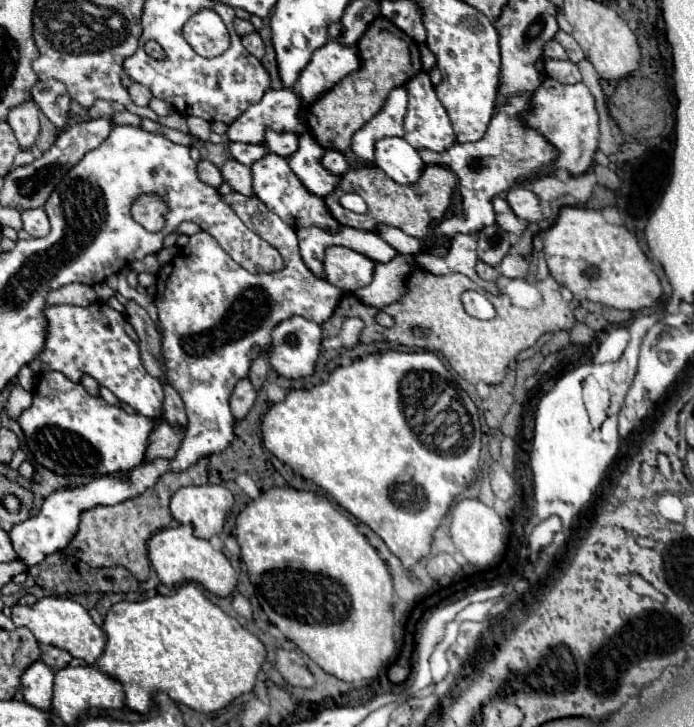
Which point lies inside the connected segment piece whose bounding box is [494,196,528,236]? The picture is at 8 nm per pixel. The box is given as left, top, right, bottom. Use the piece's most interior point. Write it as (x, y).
(505, 218)

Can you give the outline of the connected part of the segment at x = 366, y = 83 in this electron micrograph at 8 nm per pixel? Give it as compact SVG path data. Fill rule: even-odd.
M376 18L370 28L366 30L366 34L360 38L358 42L358 50L360 50L360 58L362 58L362 66L358 72L346 76L340 84L336 84L330 92L326 92L322 98L318 98L310 108L308 108L308 128L312 132L312 136L328 150L340 150L340 152L346 152L348 158L352 160L350 156L350 140L352 140L352 134L356 130L360 130L370 118L374 118L386 104L386 98L390 94L392 88L396 86L404 86L412 76L420 74L422 72L422 60L420 60L420 50L418 50L418 44L408 38L402 30L396 30L396 26L392 26L392 22L388 22L386 18Z

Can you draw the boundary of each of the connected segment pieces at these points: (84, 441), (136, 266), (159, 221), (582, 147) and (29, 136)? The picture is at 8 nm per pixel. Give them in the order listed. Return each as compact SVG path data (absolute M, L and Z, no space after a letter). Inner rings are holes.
M60 372L40 376L34 402L18 416L26 446L36 464L62 476L110 476L130 472L144 460L148 436L156 422L128 414L102 398L90 396L82 384L70 382Z
M150 254L139 261L130 263L130 268L138 273L146 272L150 274L158 274L161 269L156 254Z
M144 194L136 200L136 206L132 206L132 216L149 232L157 232L164 226L164 214L166 206L162 198Z
M548 78L532 98L532 110L524 114L526 124L540 130L558 148L558 170L570 170L572 174L584 174L594 164L598 148L598 112L594 108L594 96L580 84L560 84Z
M30 100L26 104L20 104L16 108L10 110L8 114L8 124L14 130L18 144L22 150L28 150L34 146L38 130L40 130L40 122L38 122L38 108L36 104Z

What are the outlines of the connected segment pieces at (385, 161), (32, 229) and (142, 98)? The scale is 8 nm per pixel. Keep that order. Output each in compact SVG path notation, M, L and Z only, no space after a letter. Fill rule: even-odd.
M396 136L376 140L374 158L376 158L376 166L398 184L418 182L424 170L424 162L420 154L404 138L396 138Z
M24 210L22 212L22 222L24 222L24 230L32 236L32 238L42 238L50 232L50 224L48 224L48 216L46 212L40 210Z
M132 84L128 88L128 92L130 92L130 98L134 100L134 104L138 104L138 106L148 106L148 102L152 98L152 92L142 84Z

